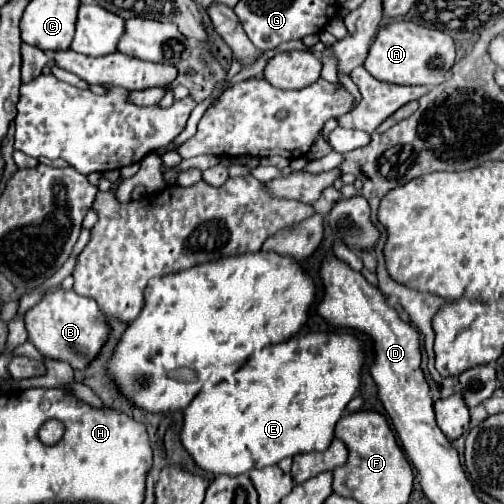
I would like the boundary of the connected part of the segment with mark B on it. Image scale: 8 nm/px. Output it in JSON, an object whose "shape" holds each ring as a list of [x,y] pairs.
{"shape":[[[56,288],[52,292],[46,292],[42,300],[26,312],[24,324],[28,330],[28,340],[38,348],[42,356],[64,360],[74,370],[82,370],[84,366],[88,366],[90,358],[100,352],[108,338],[108,324],[102,318],[98,304],[86,296],[76,294],[74,290]]]}

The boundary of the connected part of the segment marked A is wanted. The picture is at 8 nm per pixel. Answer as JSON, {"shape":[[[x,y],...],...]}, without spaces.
{"shape":[[[402,20],[380,28],[374,44],[370,46],[364,68],[380,82],[406,86],[436,86],[448,80],[450,70],[454,66],[454,56],[454,40],[446,32]]]}

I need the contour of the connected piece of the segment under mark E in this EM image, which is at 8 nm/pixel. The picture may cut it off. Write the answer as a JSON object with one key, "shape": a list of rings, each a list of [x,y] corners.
{"shape":[[[346,332],[298,334],[278,346],[254,352],[240,370],[228,372],[222,382],[206,386],[184,410],[180,442],[194,464],[214,476],[238,476],[254,468],[278,464],[282,458],[302,452],[322,452],[334,438],[334,426],[344,416],[346,404],[360,384],[364,362],[362,342]]]}

